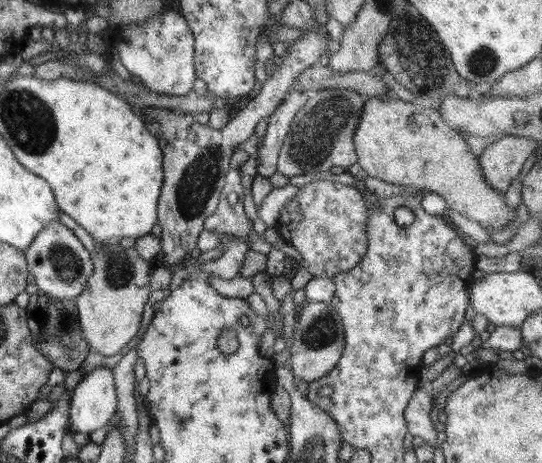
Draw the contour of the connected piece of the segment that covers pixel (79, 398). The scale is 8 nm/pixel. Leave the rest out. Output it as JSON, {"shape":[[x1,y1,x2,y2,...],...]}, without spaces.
{"shape":[[97,366,86,373,71,393,72,432,91,436,108,425,117,413,117,393,113,371]]}

